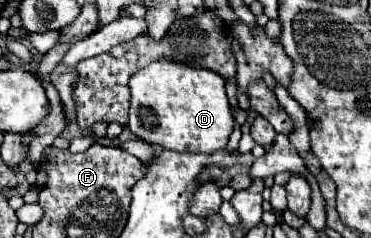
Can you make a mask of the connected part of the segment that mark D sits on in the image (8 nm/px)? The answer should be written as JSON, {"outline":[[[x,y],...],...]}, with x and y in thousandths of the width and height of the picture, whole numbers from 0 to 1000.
{"outline":[[[415,261],[415,269],[383,286],[383,303],[372,303],[350,336],[356,429],[350,429],[345,538],[377,588],[388,588],[410,613],[469,630],[469,639],[571,647],[582,630],[598,630],[615,605],[615,580],[631,546],[631,487],[625,487],[604,361],[609,353],[604,353],[598,319],[588,319],[582,303],[566,303],[550,286],[512,286],[512,277],[469,269],[469,261]]]}

